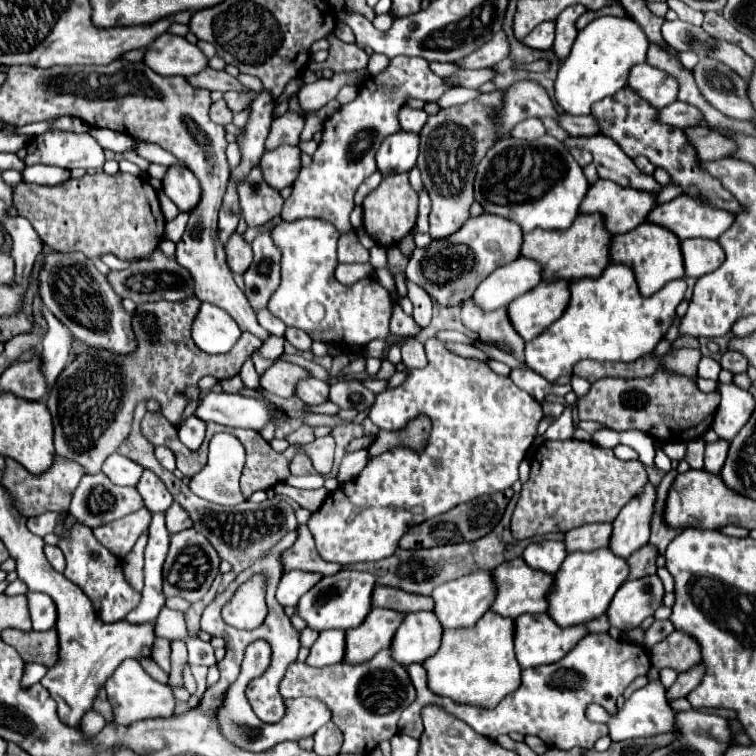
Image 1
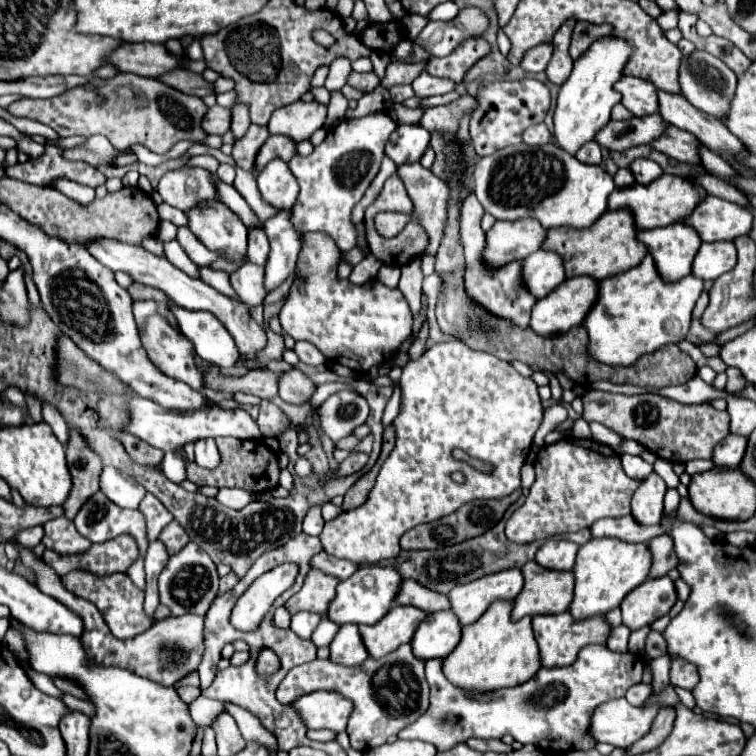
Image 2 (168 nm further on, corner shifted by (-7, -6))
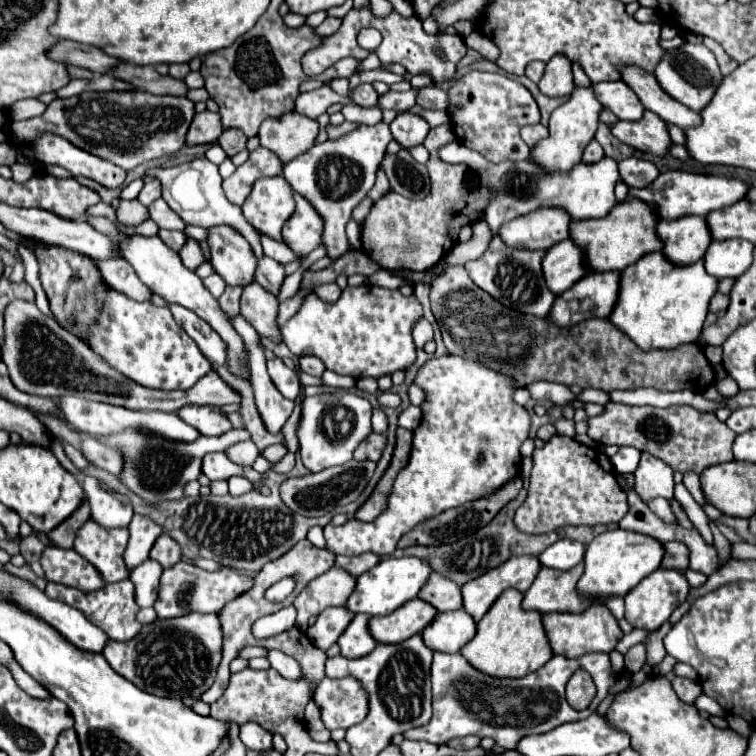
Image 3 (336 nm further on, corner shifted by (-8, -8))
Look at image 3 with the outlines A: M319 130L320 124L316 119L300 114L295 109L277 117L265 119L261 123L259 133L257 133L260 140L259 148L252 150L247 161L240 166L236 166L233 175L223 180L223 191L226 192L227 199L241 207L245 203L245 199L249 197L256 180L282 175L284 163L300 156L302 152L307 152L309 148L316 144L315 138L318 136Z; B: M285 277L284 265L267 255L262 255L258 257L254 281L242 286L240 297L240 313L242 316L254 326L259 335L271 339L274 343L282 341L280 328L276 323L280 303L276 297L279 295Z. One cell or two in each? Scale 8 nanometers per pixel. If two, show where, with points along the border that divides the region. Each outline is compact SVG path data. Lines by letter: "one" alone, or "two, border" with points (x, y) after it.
A: two, border (260, 146), (267, 147), (284, 162)
B: two, border (254, 281), (256, 280), (268, 289), (275, 297)

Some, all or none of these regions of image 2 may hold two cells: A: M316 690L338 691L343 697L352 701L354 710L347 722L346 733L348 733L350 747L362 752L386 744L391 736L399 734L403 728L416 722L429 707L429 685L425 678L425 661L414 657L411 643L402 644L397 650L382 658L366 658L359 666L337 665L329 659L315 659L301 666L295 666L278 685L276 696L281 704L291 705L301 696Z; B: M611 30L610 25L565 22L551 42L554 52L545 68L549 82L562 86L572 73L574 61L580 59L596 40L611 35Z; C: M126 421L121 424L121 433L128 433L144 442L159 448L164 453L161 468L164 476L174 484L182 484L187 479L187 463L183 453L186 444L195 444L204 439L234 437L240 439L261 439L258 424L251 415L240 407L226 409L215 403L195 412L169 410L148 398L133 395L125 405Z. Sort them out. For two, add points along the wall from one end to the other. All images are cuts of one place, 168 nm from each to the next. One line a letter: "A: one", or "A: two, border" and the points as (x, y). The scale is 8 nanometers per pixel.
A: one
B: two, border (577, 23), (572, 29), (568, 47), (569, 55), (574, 60)
C: one

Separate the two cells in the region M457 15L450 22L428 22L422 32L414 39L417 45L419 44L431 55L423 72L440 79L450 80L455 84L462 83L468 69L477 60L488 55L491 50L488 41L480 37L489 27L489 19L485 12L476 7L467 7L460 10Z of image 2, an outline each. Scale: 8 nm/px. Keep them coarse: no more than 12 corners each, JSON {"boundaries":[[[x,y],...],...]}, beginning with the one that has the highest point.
{"boundaries":[[[467,7],[450,22],[428,22],[414,42],[445,57],[489,27],[482,9]],[[481,37],[463,41],[445,57],[430,57],[423,72],[453,83],[463,81],[488,55]]]}

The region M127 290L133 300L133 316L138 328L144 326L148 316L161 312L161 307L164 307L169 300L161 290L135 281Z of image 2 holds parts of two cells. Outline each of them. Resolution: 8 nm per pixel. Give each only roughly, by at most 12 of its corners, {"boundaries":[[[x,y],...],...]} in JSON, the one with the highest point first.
{"boundaries":[[[138,282],[127,288],[133,301],[154,300],[161,307],[168,302],[166,294]],[[154,300],[133,301],[133,316],[138,328],[148,316],[161,312]]]}

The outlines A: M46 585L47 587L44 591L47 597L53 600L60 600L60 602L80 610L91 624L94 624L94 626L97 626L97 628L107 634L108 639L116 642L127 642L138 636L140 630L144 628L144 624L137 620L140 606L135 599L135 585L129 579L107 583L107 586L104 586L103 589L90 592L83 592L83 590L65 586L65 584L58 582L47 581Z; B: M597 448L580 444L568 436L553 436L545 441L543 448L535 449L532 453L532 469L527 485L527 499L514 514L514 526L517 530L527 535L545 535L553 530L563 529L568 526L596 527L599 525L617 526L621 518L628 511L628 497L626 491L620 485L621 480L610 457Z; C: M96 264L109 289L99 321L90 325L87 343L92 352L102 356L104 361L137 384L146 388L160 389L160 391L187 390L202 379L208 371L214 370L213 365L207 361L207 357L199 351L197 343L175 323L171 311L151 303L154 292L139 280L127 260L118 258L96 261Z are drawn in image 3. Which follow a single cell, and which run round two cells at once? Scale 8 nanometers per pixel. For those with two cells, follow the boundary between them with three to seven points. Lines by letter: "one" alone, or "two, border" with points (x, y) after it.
A: one
B: one
C: two, border (109, 288), (121, 291), (136, 301), (150, 302)

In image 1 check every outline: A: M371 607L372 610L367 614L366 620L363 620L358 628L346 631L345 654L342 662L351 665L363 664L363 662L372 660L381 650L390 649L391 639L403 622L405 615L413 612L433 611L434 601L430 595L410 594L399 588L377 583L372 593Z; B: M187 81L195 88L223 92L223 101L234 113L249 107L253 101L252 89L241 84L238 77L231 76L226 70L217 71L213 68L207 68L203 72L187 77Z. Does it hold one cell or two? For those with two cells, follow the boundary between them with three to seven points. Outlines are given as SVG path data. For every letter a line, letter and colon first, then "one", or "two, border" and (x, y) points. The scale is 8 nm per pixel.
A: two, border (372, 608), (394, 609), (404, 615)
B: two, border (224, 93), (232, 89), (251, 93)

